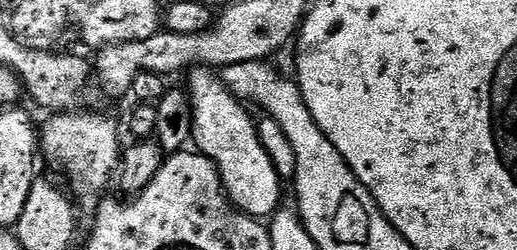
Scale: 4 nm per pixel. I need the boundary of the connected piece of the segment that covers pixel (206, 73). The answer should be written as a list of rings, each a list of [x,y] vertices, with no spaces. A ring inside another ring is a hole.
[[[205,66],[194,70],[188,87],[190,110],[194,114],[193,143],[197,151],[207,156],[221,172],[231,204],[249,216],[267,218],[282,200],[282,180],[278,172],[286,182],[294,179],[296,150],[292,150],[292,142],[288,142],[288,134],[284,134],[280,122],[262,118],[257,128],[253,118],[246,113],[247,105],[222,83],[217,71]]]

